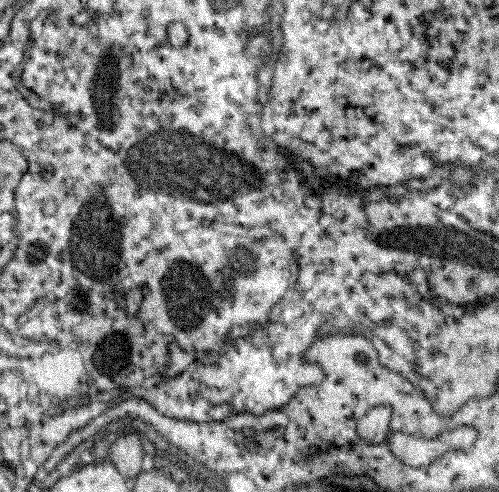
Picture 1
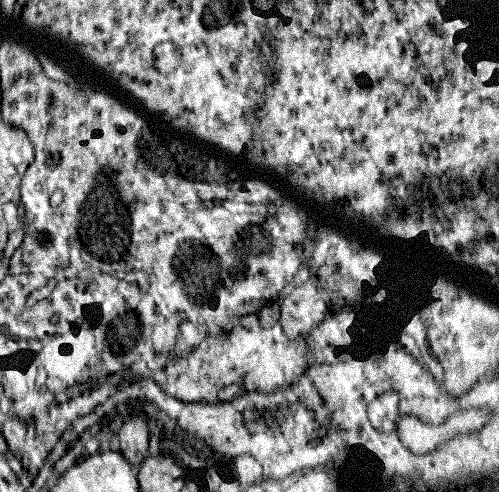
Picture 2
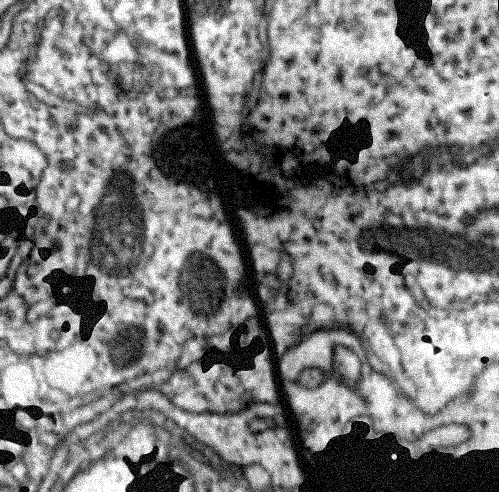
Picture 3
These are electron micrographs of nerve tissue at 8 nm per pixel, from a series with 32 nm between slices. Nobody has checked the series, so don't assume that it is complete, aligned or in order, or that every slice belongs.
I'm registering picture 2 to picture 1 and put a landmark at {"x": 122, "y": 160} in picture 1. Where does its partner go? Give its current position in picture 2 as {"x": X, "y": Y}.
{"x": 131, "y": 143}

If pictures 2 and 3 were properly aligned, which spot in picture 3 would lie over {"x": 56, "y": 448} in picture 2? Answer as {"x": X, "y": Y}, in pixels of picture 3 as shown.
{"x": 59, "y": 455}

